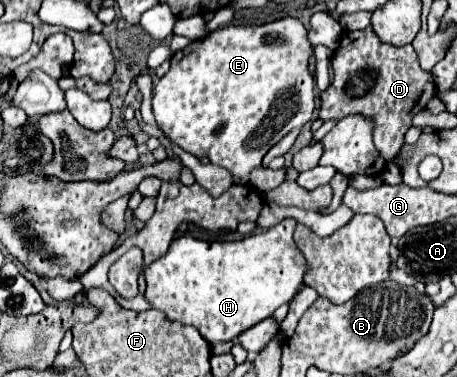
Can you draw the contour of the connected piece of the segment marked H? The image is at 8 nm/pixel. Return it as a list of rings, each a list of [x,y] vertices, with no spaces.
[[[284,218],[276,226],[260,232],[248,234],[244,240],[236,242],[204,242],[192,236],[174,238],[168,252],[144,268],[146,276],[146,300],[154,310],[166,314],[170,322],[180,322],[194,326],[210,342],[230,342],[244,330],[272,316],[274,310],[294,298],[302,288],[302,278],[306,272],[306,260],[292,240],[296,220]]]

